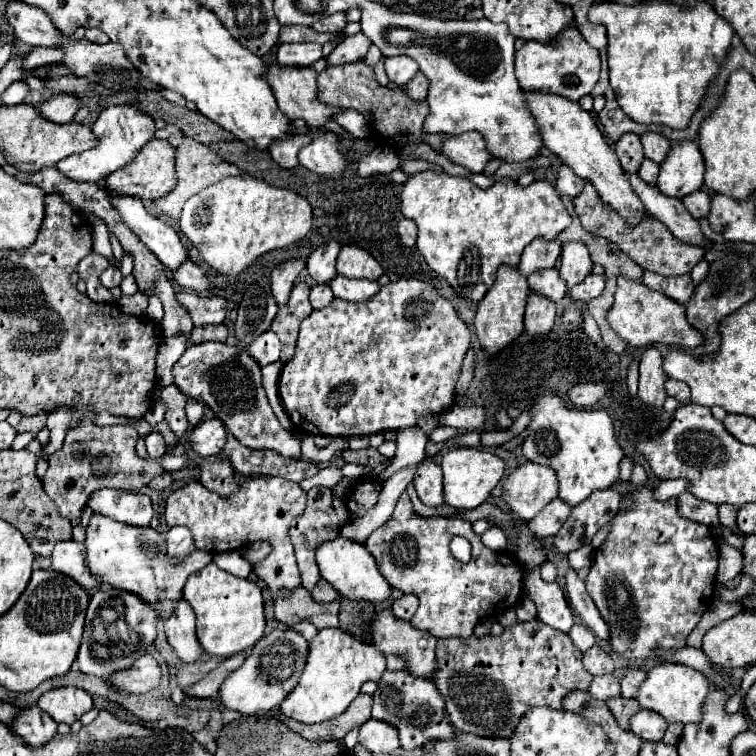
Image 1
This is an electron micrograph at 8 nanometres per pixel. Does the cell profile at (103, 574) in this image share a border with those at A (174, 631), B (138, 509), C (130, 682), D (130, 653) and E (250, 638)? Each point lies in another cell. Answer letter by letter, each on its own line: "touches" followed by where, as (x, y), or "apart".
A: touches (175, 608)
B: touches (109, 517)
C: apart
D: touches (135, 594)
E: touches (192, 574)

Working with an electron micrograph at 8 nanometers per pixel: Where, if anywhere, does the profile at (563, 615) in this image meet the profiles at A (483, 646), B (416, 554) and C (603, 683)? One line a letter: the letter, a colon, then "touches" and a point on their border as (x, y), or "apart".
A: touches (551, 626)
B: touches (523, 584)
C: apart

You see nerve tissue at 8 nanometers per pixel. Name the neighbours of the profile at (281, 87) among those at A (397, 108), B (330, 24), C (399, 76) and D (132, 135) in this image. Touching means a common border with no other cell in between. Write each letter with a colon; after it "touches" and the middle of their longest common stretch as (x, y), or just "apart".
A: touches (320, 100)
B: apart
C: apart
D: apart

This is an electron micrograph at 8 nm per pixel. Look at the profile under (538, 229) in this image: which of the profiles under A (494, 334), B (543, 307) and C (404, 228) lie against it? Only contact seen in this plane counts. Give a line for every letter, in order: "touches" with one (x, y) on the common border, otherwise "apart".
A: touches (495, 277)
B: apart
C: touches (416, 228)

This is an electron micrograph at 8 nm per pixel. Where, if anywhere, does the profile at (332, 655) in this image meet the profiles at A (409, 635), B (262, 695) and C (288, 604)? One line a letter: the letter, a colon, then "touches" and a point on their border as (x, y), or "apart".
A: touches (376, 648)
B: touches (299, 677)
C: touches (329, 627)

